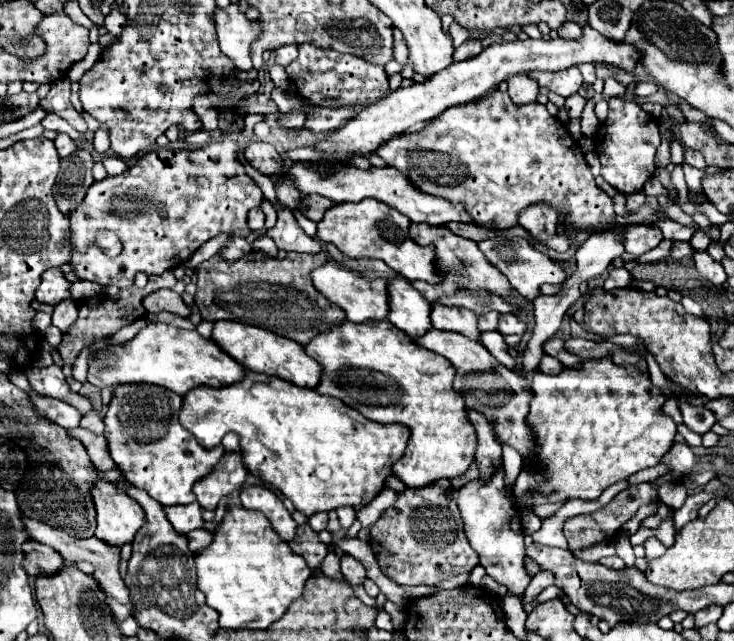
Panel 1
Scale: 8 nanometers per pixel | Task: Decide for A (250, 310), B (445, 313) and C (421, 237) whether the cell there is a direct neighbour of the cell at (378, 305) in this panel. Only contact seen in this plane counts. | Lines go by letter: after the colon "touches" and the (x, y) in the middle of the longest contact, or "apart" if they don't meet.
A: touches (322, 293)
B: apart
C: apart

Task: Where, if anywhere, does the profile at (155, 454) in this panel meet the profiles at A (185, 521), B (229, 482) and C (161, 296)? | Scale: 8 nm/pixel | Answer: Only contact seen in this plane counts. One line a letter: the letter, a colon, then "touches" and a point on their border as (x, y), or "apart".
A: touches (179, 504)
B: touches (208, 473)
C: apart

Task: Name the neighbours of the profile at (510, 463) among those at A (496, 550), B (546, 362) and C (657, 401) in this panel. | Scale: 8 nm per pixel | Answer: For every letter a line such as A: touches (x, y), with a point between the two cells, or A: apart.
A: touches (503, 483)
B: apart
C: touches (516, 480)

